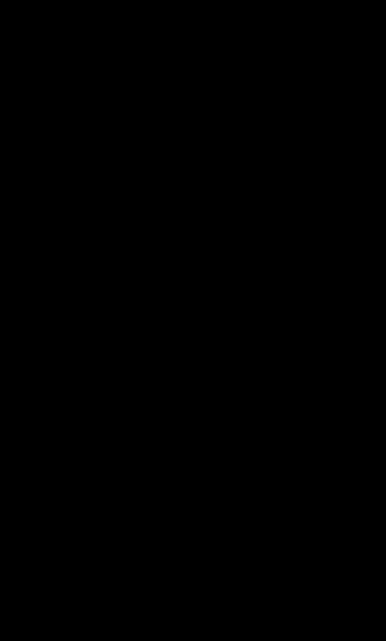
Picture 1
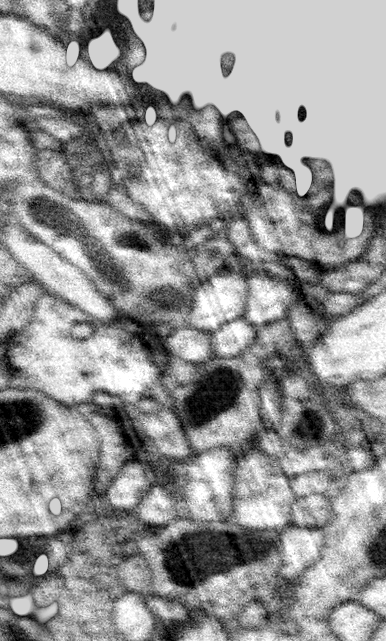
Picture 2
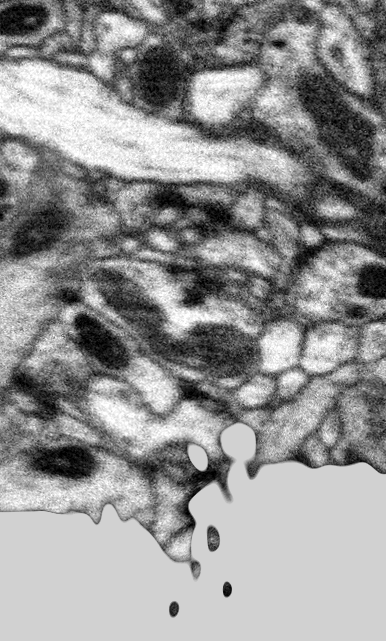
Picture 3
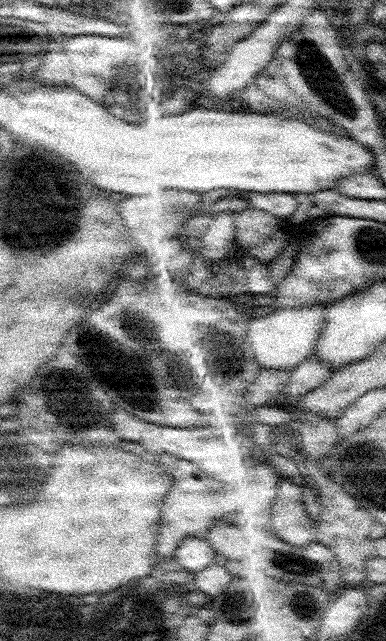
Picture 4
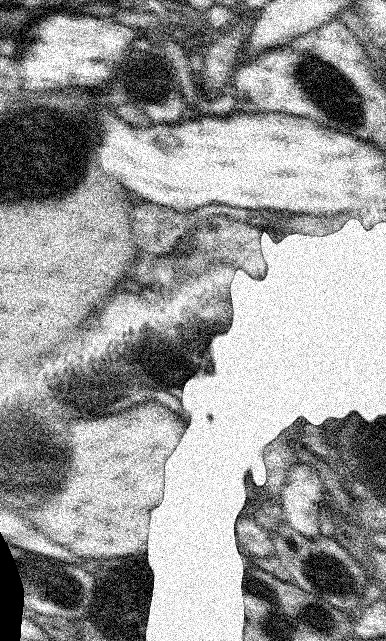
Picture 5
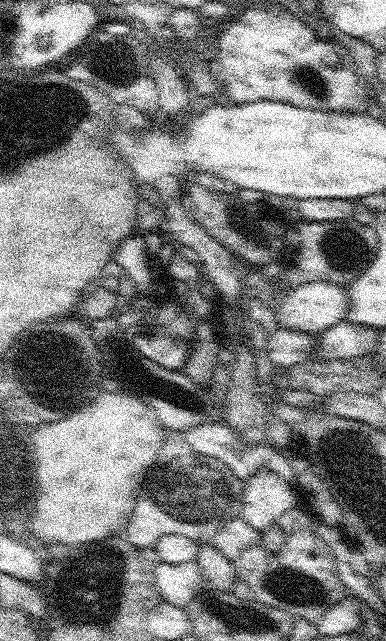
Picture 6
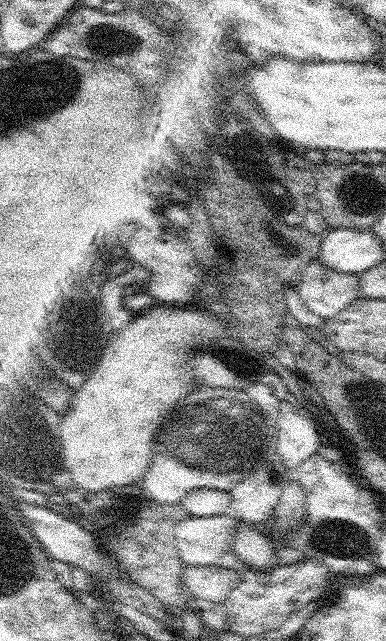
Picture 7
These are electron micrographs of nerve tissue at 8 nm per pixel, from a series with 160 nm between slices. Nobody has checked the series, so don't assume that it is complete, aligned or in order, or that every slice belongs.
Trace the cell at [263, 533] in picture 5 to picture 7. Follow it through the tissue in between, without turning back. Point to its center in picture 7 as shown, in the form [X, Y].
[255, 550]

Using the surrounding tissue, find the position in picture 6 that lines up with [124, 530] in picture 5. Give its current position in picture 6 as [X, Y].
[75, 528]

